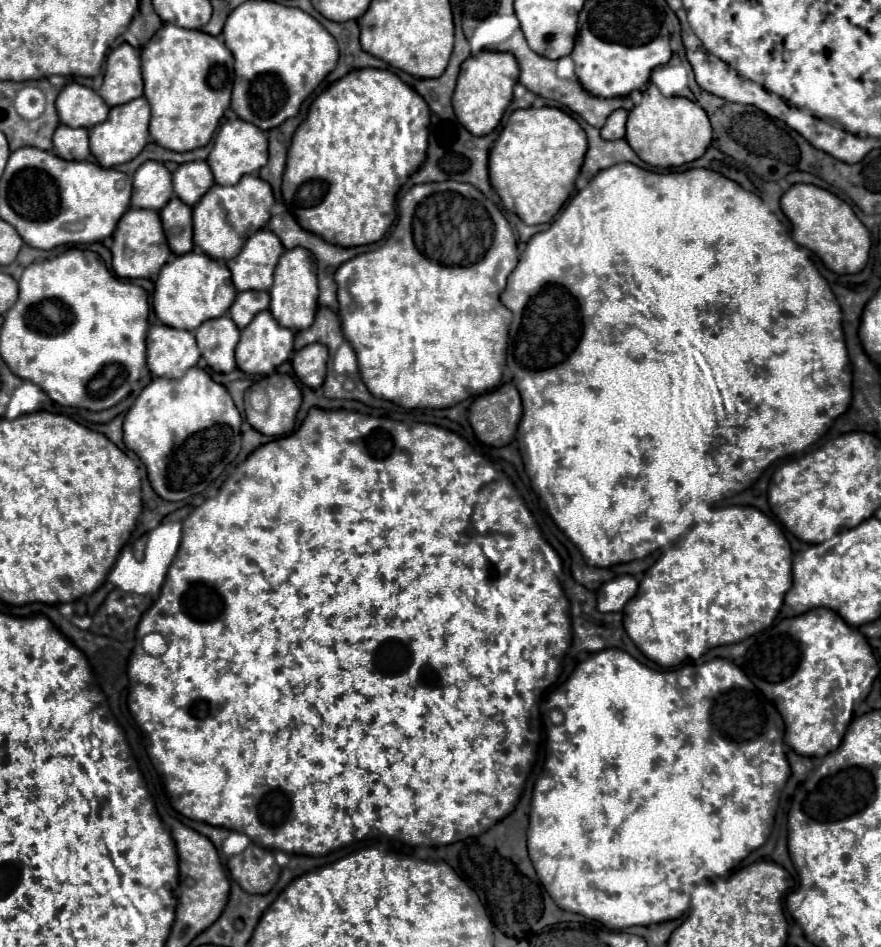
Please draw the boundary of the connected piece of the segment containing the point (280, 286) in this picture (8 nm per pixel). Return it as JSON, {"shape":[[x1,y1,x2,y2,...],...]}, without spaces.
{"shape":[[292,248,280,256,274,270,274,284,270,290,270,312,286,328,298,332,306,330,314,322,314,312,318,308,318,278,314,258,306,248]]}

